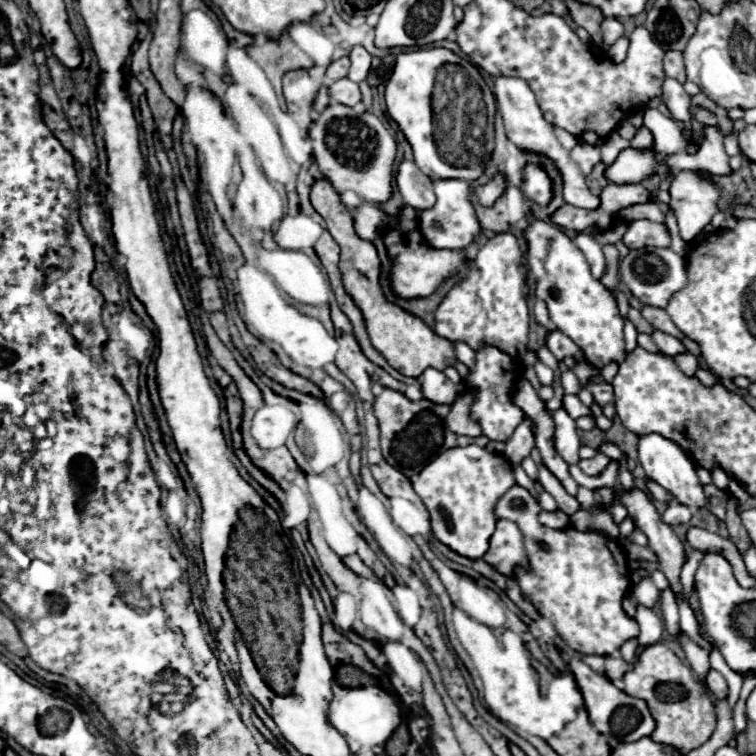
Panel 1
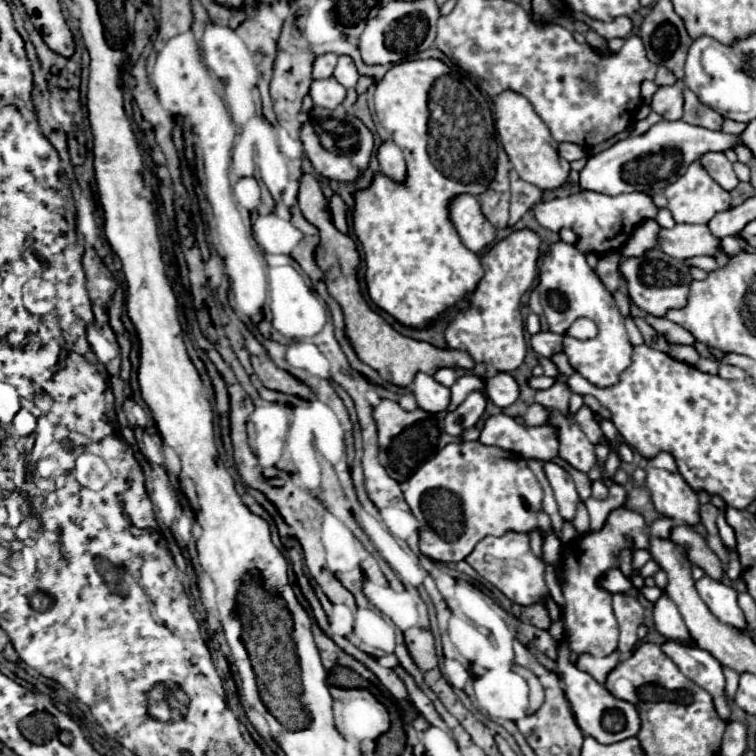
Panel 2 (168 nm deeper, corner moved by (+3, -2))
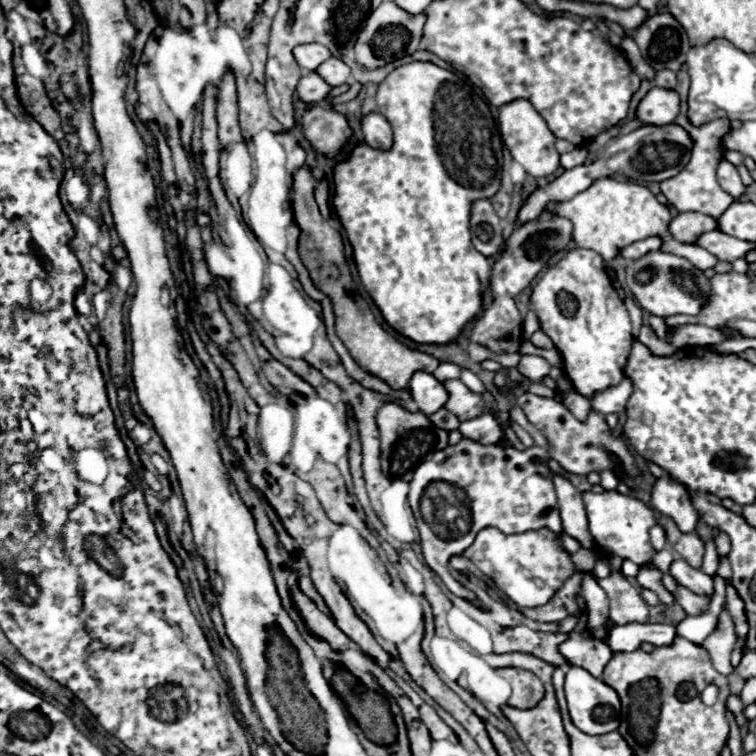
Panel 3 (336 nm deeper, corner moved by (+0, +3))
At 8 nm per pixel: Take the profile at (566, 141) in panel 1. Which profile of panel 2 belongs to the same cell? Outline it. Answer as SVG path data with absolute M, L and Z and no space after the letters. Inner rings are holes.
M562 143L562 145L558 147L558 153L560 153L566 161L576 161L576 159L586 157L586 151L584 151L580 145L574 145L574 143Z

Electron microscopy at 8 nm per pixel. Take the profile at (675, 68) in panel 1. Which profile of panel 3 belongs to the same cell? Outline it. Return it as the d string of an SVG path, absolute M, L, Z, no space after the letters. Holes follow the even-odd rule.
M659 70L655 76L655 86L661 88L675 88L677 86L677 76L671 70Z

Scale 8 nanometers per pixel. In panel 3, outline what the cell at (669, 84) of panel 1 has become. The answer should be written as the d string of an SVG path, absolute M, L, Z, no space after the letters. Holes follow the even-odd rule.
M653 86L647 92L647 96L641 100L641 104L637 108L637 116L645 124L663 126L663 124L669 124L677 118L679 102L681 102L681 98L675 90Z

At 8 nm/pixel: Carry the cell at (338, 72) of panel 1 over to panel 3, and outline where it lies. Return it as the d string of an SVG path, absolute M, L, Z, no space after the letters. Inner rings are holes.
M301 44L293 50L293 54L305 72L315 72L315 68L319 68L319 64L323 64L327 58L331 58L329 48L323 44Z

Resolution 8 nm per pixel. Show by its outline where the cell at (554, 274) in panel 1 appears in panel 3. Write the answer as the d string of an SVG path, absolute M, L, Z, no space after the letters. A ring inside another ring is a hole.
M575 248L567 252L565 258L561 258L555 266L551 266L543 274L543 278L535 284L531 292L531 308L539 316L541 330L555 342L557 350L561 352L565 362L565 372L579 394L591 398L595 392L601 392L609 386L617 386L623 380L623 368L633 344L631 322L623 300L619 298L617 290L613 288L607 276L605 262L597 252L585 248Z

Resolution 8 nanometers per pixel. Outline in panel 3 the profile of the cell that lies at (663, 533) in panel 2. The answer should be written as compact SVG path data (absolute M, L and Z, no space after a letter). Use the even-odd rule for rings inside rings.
M655 524L655 526L649 530L649 534L651 534L651 544L653 544L653 548L655 548L655 550L661 550L661 548L665 546L665 530L663 530L659 524Z

